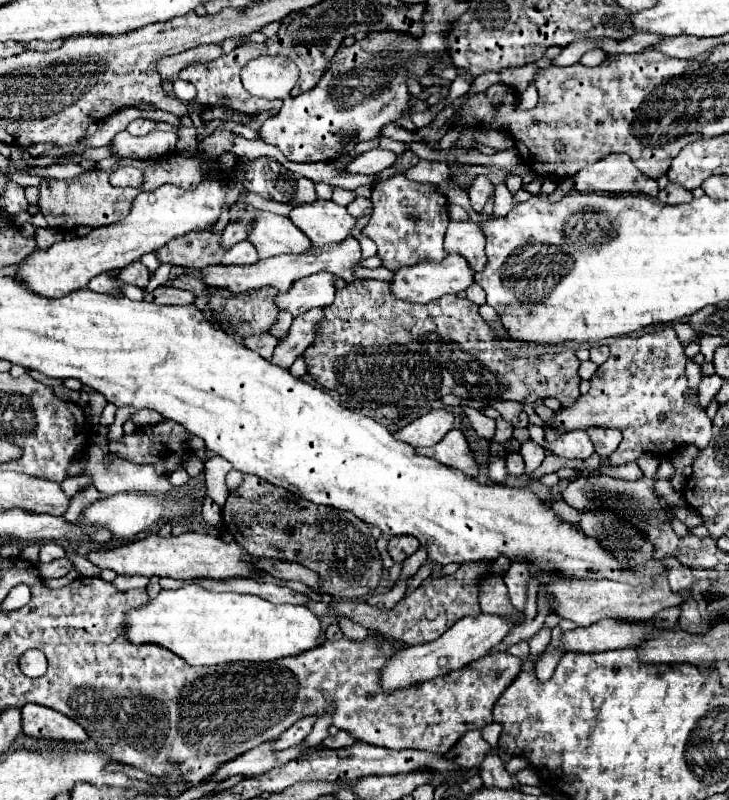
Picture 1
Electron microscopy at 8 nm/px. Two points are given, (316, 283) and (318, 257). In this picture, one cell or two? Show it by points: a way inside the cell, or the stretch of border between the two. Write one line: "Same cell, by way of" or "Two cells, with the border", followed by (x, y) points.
Two cells, with the border (278, 293), (287, 293), (291, 286), (294, 286), (295, 282), (320, 271), (331, 271), (340, 275), (340, 277)

